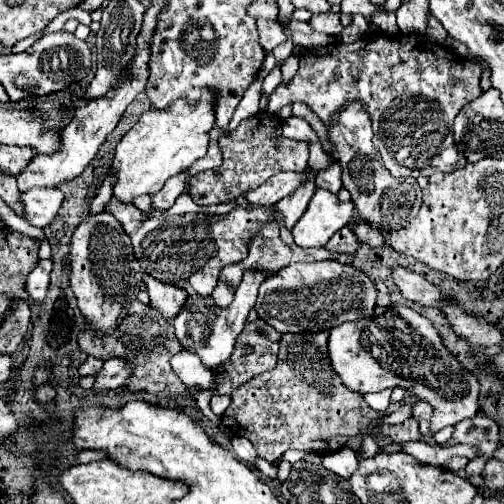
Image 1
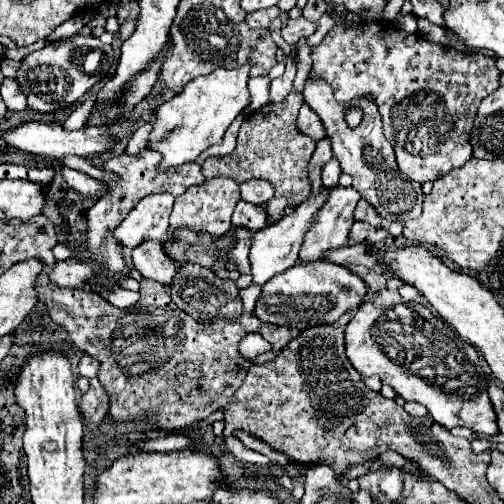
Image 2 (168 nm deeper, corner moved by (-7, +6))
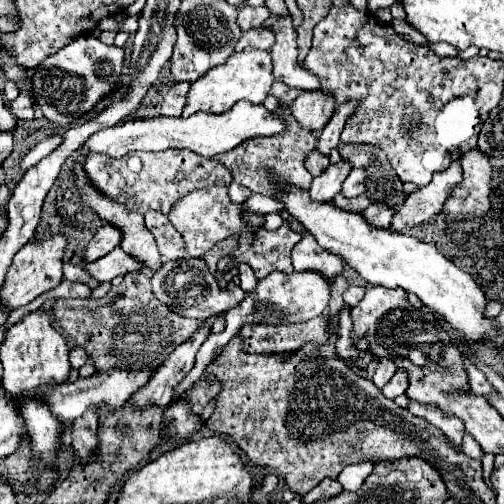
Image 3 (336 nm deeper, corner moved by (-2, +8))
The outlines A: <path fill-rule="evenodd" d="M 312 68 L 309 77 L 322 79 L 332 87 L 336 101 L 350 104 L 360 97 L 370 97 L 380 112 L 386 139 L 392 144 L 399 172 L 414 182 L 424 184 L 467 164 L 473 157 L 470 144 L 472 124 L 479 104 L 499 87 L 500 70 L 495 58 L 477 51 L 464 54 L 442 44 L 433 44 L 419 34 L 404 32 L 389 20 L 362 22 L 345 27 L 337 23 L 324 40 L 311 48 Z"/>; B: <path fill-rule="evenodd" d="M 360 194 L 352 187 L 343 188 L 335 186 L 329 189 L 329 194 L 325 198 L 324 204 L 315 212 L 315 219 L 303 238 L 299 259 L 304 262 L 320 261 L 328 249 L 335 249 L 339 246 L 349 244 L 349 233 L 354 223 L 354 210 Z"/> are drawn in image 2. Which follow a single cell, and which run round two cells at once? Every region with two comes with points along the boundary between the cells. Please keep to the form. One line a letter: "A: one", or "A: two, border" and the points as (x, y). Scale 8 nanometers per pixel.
A: one
B: one

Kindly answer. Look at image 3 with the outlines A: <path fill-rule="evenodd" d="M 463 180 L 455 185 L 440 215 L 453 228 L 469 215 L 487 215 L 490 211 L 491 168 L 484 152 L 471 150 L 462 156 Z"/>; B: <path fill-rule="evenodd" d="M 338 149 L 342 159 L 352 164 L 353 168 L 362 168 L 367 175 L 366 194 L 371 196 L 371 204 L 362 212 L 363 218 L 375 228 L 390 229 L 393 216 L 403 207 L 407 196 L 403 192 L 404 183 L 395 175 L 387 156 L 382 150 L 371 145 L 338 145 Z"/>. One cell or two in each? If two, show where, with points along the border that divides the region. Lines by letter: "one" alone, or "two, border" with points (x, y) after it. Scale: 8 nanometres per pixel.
A: one
B: two, border (371, 201), (385, 203), (396, 210)

